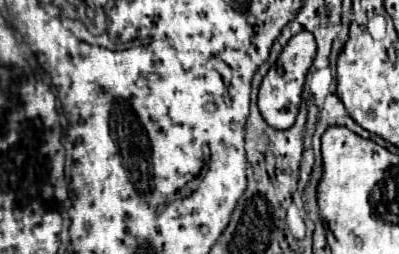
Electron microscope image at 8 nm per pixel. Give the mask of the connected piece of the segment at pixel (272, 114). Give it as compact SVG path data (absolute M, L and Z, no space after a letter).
M298 32L284 46L284 50L278 56L274 68L268 70L268 74L266 74L266 78L262 80L262 86L260 86L258 108L260 108L262 116L264 116L264 120L272 128L284 130L284 128L290 128L294 124L294 120L298 116L300 102L302 102L304 80L306 80L306 74L308 74L314 58L316 58L316 40L314 40L312 32Z

